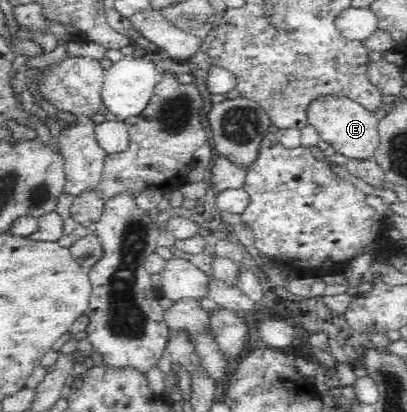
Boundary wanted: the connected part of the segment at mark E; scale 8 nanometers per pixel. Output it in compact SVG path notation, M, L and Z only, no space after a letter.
M321 96L308 105L308 120L319 133L319 139L330 143L335 157L340 159L372 158L380 145L379 120L373 112L347 97Z

